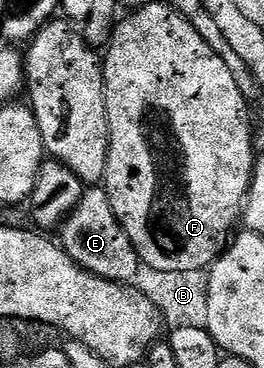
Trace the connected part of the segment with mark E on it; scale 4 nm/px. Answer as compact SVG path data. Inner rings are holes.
M103 188L85 189L84 199L67 219L66 225L59 234L61 238L59 241L66 253L84 270L97 274L100 278L128 284L139 275L142 269L134 244L130 236L126 236L118 216L114 216L114 208L108 199L108 192Z

